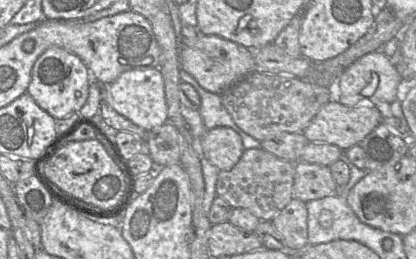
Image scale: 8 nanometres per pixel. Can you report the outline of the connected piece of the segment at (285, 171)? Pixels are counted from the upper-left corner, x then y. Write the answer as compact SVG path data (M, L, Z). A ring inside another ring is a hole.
M262 148L247 149L231 170L219 172L216 194L233 209L244 208L261 221L271 221L293 198L294 165Z

